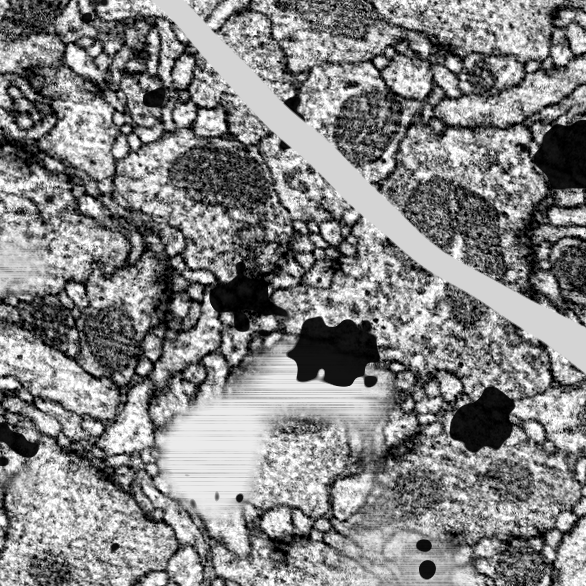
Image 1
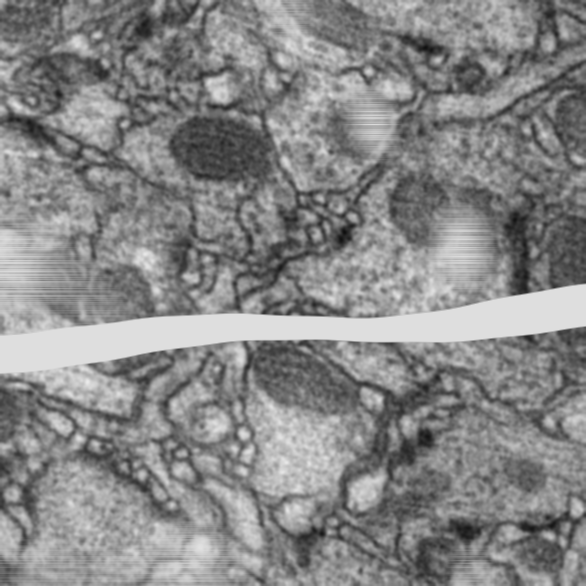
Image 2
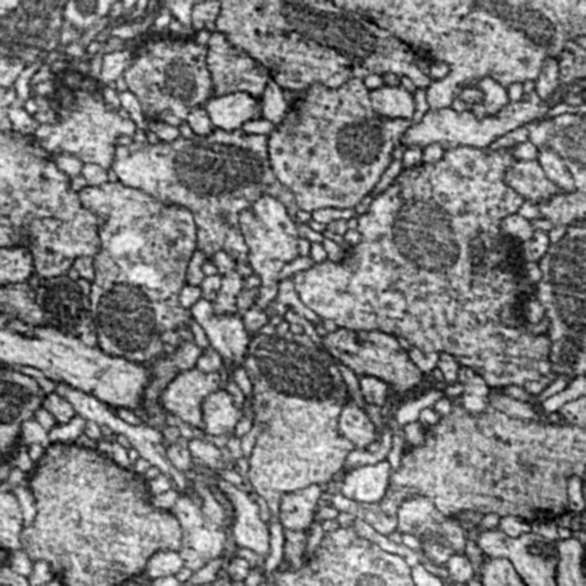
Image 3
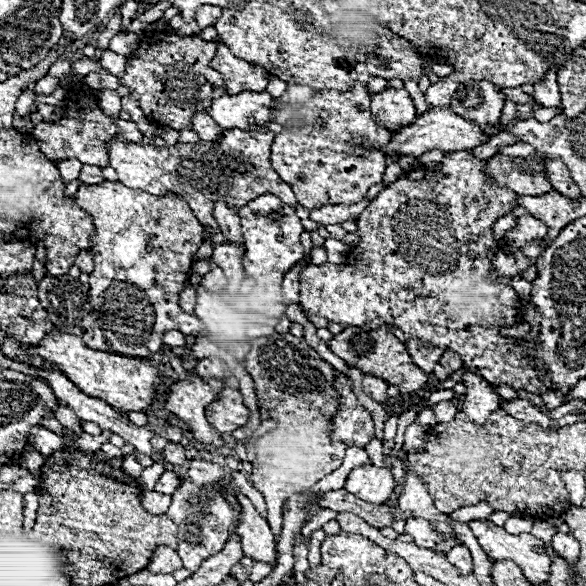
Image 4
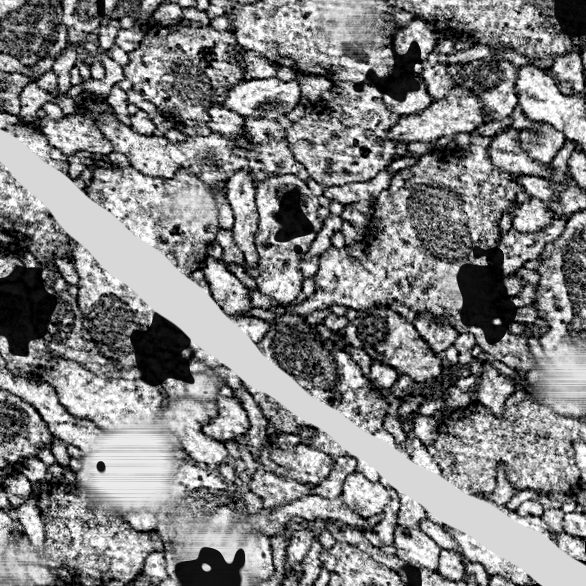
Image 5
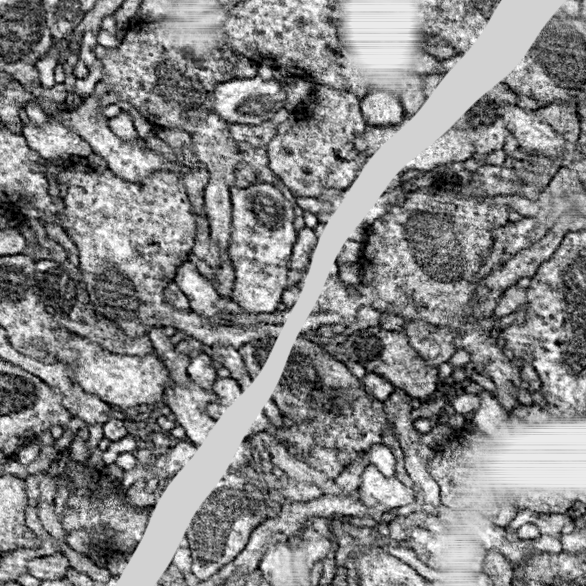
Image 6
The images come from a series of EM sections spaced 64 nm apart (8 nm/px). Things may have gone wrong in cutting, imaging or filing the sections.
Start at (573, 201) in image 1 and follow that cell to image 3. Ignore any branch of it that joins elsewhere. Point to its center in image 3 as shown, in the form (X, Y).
(527, 177)

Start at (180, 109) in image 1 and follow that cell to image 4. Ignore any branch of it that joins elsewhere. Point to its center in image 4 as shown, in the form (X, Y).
(204, 126)

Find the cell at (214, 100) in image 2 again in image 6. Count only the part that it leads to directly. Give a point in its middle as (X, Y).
(251, 100)

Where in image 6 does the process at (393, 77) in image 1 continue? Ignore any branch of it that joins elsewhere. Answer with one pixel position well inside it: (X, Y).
(379, 108)

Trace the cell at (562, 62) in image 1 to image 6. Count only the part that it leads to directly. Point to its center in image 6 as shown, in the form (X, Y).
(561, 117)

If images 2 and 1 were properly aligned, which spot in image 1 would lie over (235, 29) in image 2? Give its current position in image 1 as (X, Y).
(246, 44)

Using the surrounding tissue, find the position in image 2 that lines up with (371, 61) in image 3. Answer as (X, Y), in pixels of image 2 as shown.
(370, 54)

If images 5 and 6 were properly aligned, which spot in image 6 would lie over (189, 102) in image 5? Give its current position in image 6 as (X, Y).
(169, 103)

